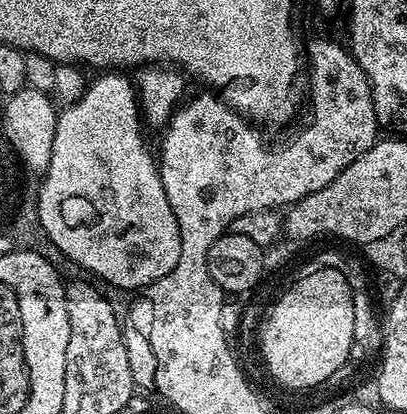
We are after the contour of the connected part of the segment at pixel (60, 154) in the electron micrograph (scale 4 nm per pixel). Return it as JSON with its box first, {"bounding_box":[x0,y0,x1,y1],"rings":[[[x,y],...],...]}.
{"bounding_box":[37,70,181,290],"rings":[[[115,70],[96,76],[99,77],[86,85],[78,101],[68,103],[58,113],[53,152],[47,171],[41,176],[43,185],[37,188],[40,220],[49,238],[72,265],[80,264],[92,277],[104,279],[113,287],[143,290],[177,266],[177,258],[181,258],[181,230],[173,206],[165,198],[156,157],[143,141],[144,125],[134,83]]]}

